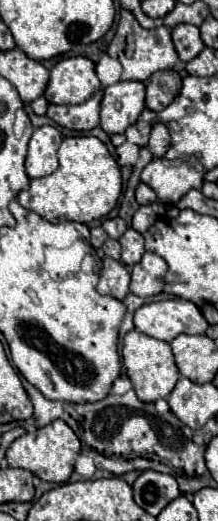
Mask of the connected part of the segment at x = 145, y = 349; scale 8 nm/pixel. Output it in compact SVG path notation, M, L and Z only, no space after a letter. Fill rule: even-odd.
M132 330L124 336L122 362L126 366L126 374L128 374L132 386L134 386L134 390L142 402L156 402L160 398L166 398L172 392L172 388L176 386L178 376L180 376L178 368L174 364L170 344L156 340L152 336L146 336L138 330Z

